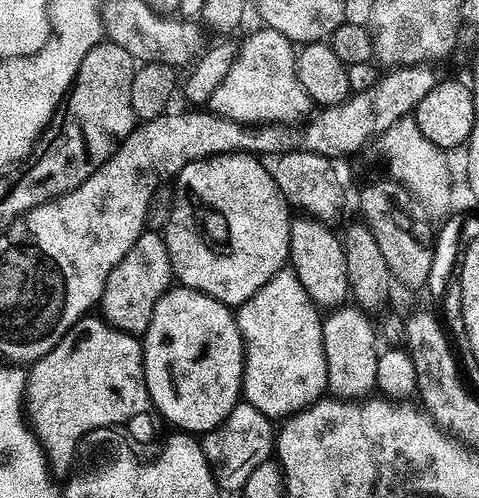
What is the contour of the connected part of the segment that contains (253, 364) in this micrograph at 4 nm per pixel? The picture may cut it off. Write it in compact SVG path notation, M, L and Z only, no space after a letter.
M291 270L274 274L234 315L244 339L242 396L246 403L269 418L287 418L325 395L328 375L322 350L322 312Z

